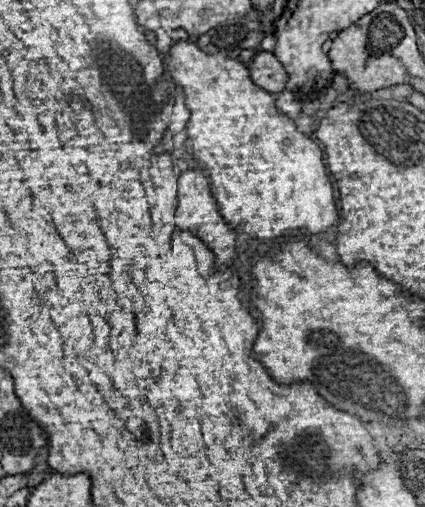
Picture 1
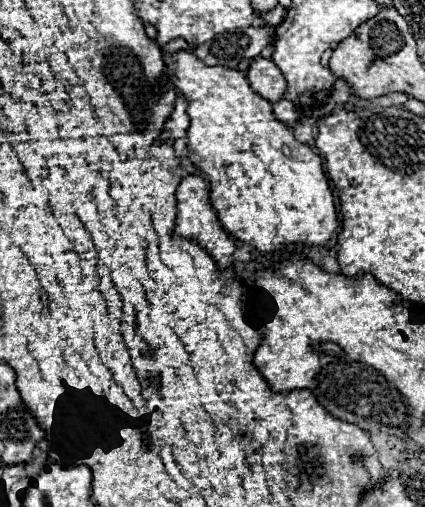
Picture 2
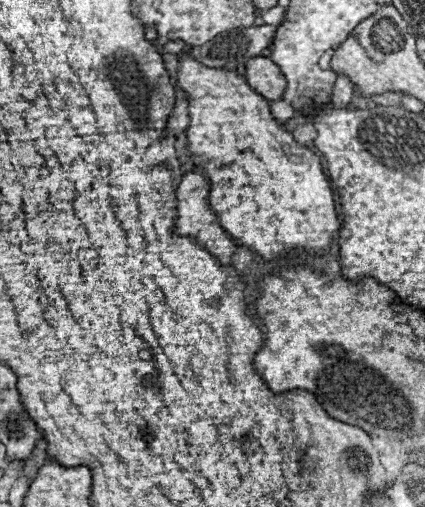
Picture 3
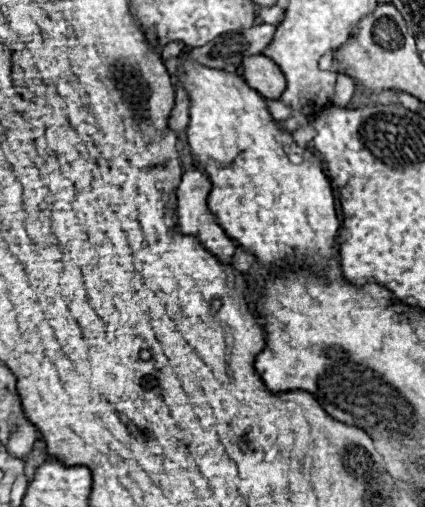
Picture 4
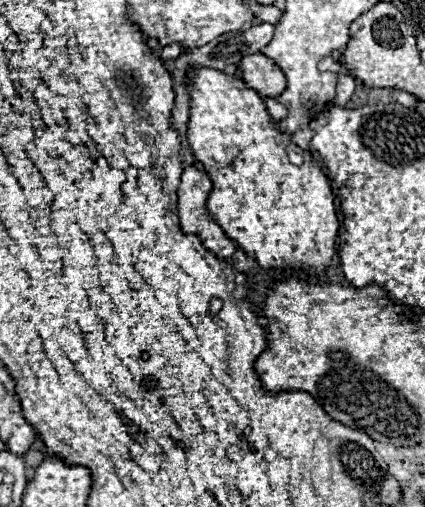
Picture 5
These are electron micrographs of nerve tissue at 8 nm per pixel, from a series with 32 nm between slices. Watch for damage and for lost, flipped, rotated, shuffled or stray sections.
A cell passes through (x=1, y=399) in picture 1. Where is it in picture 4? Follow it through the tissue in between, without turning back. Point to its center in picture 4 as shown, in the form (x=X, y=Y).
(x=15, y=431)

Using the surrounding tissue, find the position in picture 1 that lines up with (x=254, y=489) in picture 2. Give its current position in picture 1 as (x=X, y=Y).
(x=254, y=481)

